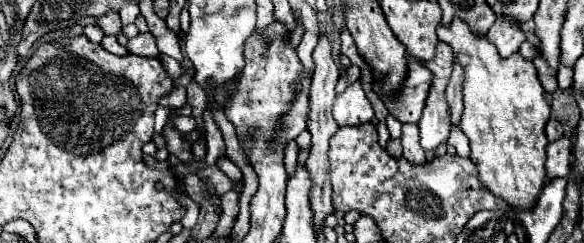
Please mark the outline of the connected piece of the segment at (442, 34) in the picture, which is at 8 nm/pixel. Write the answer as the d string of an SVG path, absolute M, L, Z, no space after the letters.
M454 18L450 26L438 26L439 41L446 42L456 52L456 62L464 68L464 86L462 86L462 100L464 100L464 112L460 118L460 130L470 140L470 160L476 164L480 172L480 182L494 192L496 196L504 198L512 208L518 210L530 210L534 208L538 194L546 180L546 134L544 126L550 120L550 106L544 98L544 88L538 80L538 72L534 64L526 58L522 58L518 52L502 58L494 44L490 44L484 36L476 36L466 22L460 18Z

